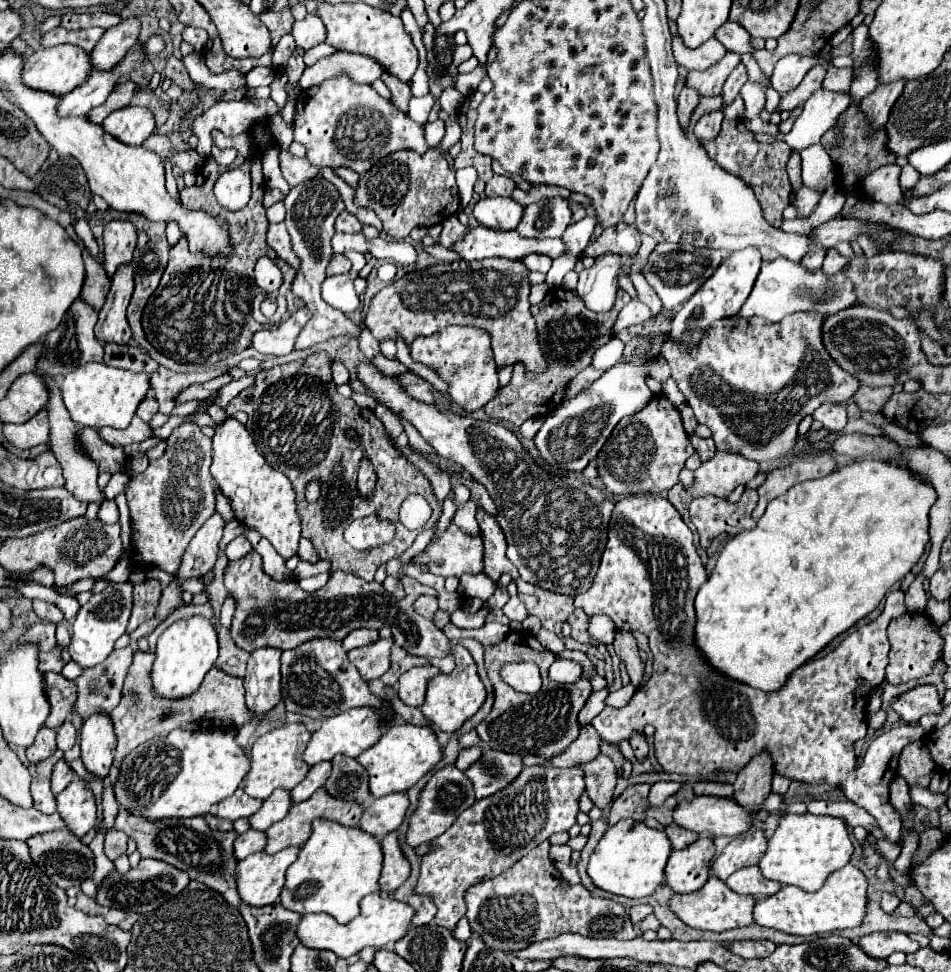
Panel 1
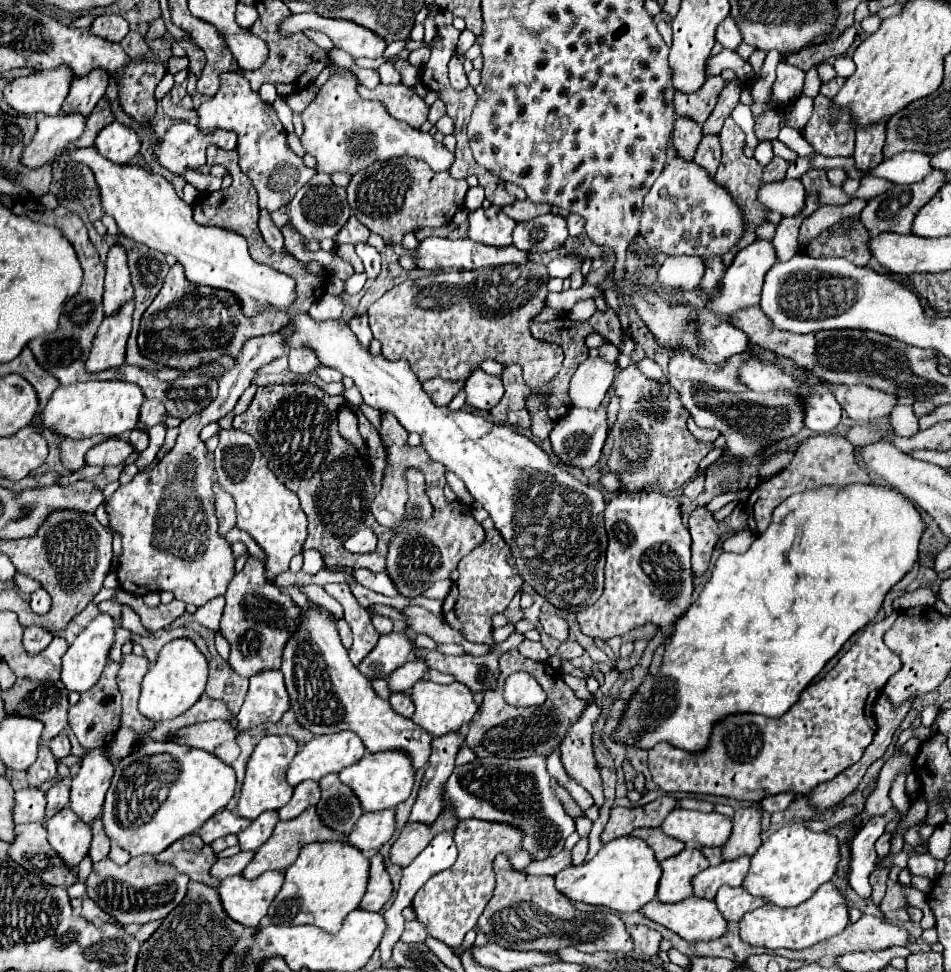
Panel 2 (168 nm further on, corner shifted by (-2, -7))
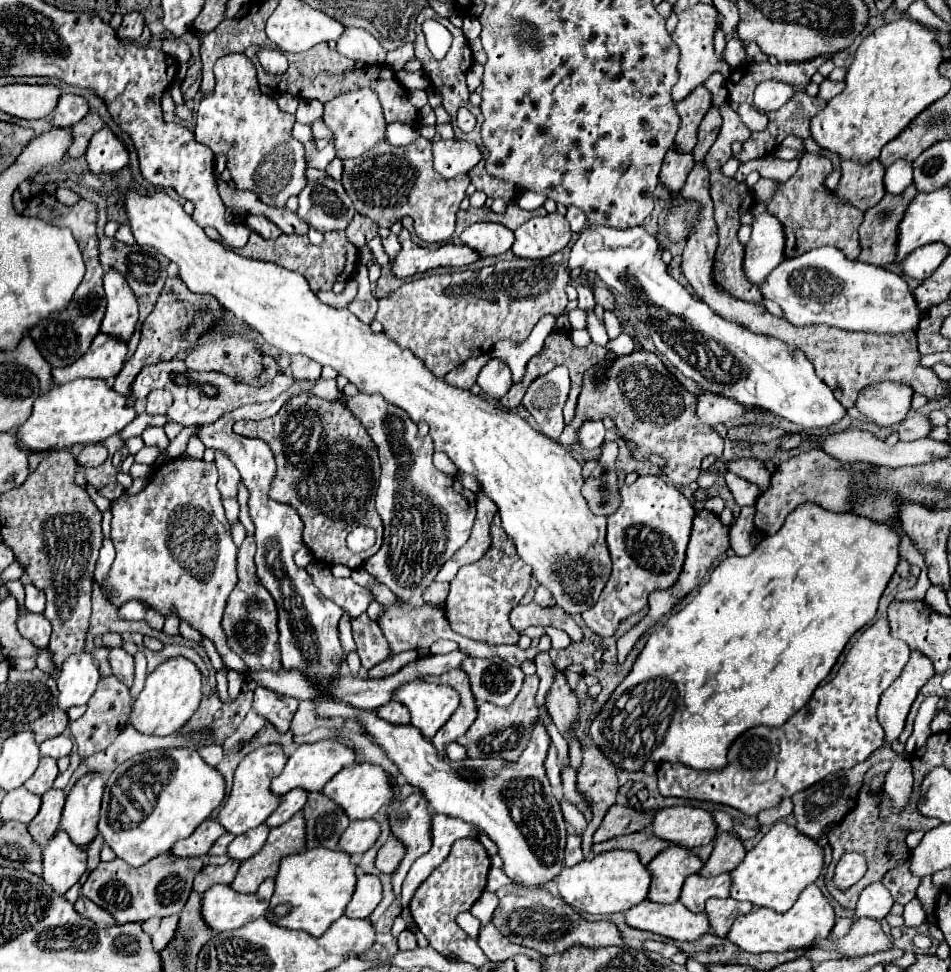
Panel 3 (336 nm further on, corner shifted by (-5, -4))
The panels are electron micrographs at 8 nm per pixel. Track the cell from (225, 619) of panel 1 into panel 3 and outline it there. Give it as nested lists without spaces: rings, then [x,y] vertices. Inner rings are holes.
[[[228,673],[228,693],[232,699],[238,699],[240,695],[240,685],[242,685],[242,677],[236,675],[236,673]]]

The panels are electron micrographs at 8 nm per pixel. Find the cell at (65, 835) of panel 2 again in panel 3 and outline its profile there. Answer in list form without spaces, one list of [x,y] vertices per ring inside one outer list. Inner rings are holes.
[[[56,831],[56,837],[46,845],[42,853],[42,879],[58,897],[78,883],[86,871],[86,851],[76,849],[64,833]]]

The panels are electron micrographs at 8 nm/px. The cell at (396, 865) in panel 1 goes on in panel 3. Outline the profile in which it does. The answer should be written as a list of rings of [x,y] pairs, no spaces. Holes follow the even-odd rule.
[[[362,875],[356,883],[352,901],[348,903],[344,915],[354,919],[366,919],[382,899],[382,883],[374,875]]]

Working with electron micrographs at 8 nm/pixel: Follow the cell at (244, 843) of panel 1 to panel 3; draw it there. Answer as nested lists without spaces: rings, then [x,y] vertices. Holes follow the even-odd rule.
[[[228,861],[228,863],[220,865],[220,867],[210,867],[210,865],[204,867],[204,869],[196,875],[196,879],[194,879],[194,883],[192,883],[192,891],[204,893],[204,891],[210,889],[212,885],[230,885],[232,879],[236,877],[238,865],[240,865],[240,863],[236,863],[236,861]]]

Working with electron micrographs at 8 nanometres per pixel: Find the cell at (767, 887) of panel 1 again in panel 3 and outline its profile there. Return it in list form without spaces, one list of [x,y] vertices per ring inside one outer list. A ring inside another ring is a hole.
[[[730,897],[720,901],[720,899],[708,899],[706,901],[706,917],[708,917],[708,923],[710,923],[710,931],[712,935],[716,937],[726,937],[732,921],[736,915],[746,915],[754,909],[754,905],[748,905],[746,901],[740,903],[740,901],[732,901]]]

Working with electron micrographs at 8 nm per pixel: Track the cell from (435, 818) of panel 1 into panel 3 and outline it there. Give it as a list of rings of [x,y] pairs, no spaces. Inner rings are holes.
[[[392,837],[380,847],[374,865],[380,873],[392,873],[392,869],[396,869],[396,865],[400,863],[400,857],[404,855],[404,845],[400,845],[400,841],[392,841]]]

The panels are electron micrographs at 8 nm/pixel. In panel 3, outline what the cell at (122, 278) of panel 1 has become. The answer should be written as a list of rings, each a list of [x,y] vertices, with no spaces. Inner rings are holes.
[[[98,333],[84,357],[80,357],[76,363],[66,367],[54,367],[52,369],[52,381],[56,385],[90,377],[90,379],[114,379],[124,361],[126,361],[128,347],[122,341],[112,341],[110,337],[104,337],[104,333]]]

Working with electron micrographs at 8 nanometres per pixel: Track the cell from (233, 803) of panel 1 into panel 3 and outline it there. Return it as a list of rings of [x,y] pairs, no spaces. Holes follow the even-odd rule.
[[[208,819],[204,821],[190,837],[176,841],[176,845],[172,845],[170,853],[176,859],[190,859],[190,857],[202,857],[208,853],[208,849],[212,847],[212,843],[224,835],[224,829],[220,829],[220,823],[216,819]]]

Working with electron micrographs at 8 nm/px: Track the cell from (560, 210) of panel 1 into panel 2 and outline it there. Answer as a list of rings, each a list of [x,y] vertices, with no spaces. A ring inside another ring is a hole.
[[[549,212],[525,224],[517,224],[513,232],[513,246],[531,254],[549,252],[563,246],[567,238],[567,218]]]

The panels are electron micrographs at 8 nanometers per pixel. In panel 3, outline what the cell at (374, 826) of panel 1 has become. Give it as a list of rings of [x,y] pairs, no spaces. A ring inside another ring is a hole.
[[[374,819],[352,821],[340,835],[338,849],[348,855],[362,855],[376,843],[378,835],[380,835],[380,825]]]

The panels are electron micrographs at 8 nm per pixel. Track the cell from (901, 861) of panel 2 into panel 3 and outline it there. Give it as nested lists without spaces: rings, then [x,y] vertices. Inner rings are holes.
[[[902,865],[900,869],[892,869],[892,873],[886,873],[882,879],[882,885],[892,893],[896,903],[906,905],[916,897],[916,889],[920,881],[922,881],[920,877],[910,873],[908,865]]]

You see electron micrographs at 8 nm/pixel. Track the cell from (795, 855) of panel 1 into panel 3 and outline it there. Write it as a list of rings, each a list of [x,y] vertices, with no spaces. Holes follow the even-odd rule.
[[[778,821],[762,837],[762,841],[746,853],[744,861],[730,871],[730,897],[736,901],[750,901],[754,907],[768,907],[776,913],[784,913],[796,903],[800,891],[818,879],[822,865],[822,847],[816,841],[796,833],[796,827]]]

